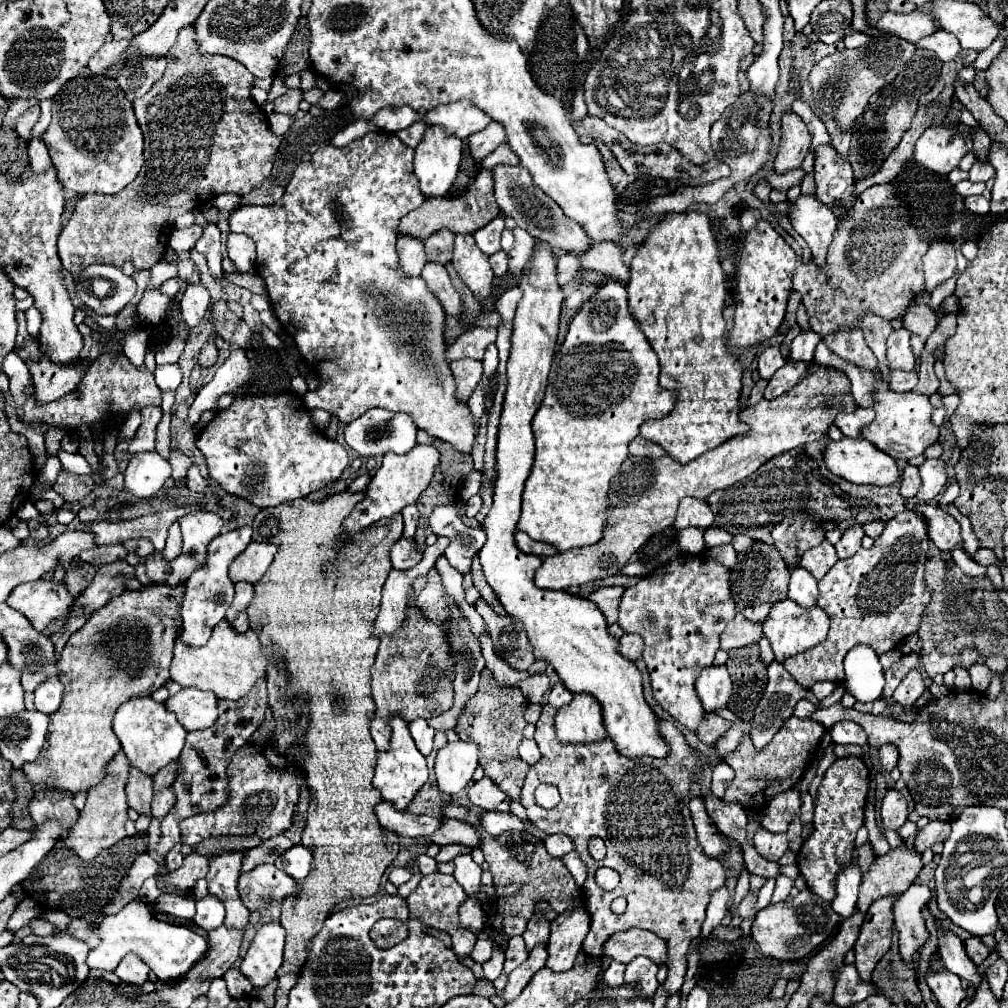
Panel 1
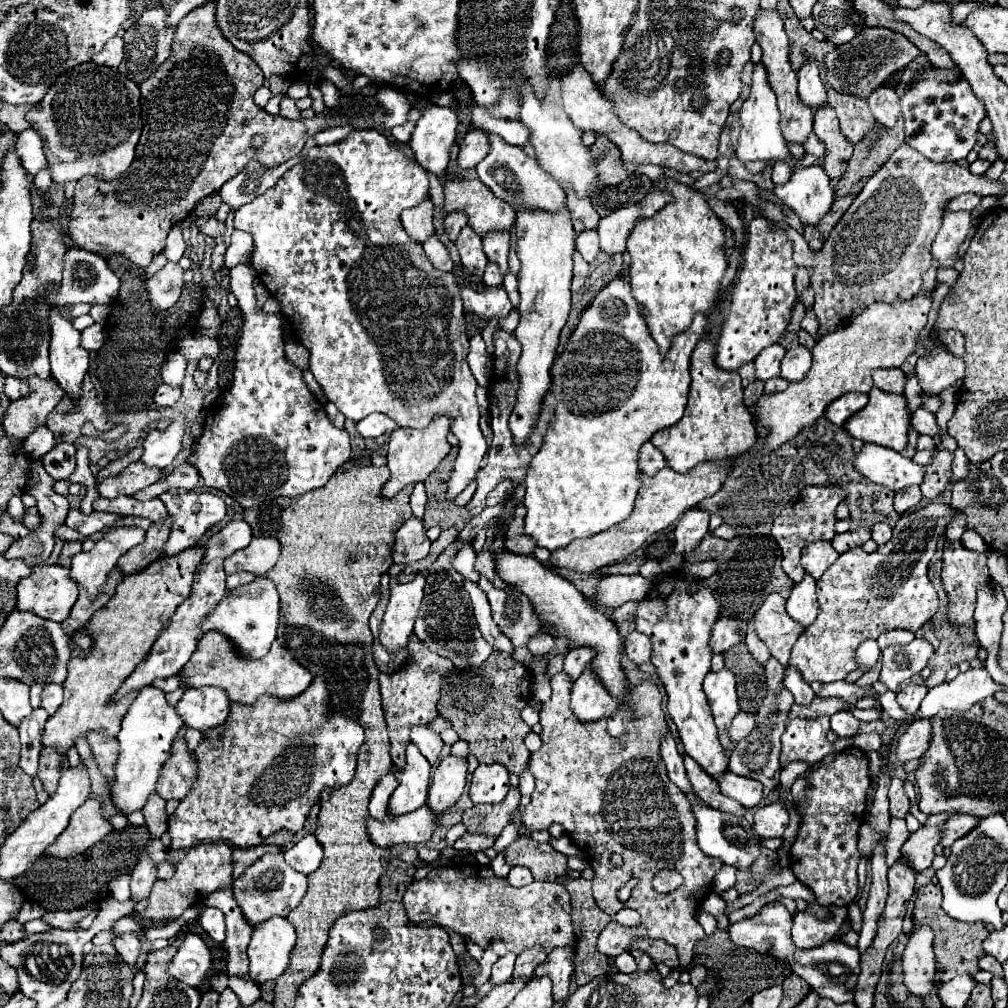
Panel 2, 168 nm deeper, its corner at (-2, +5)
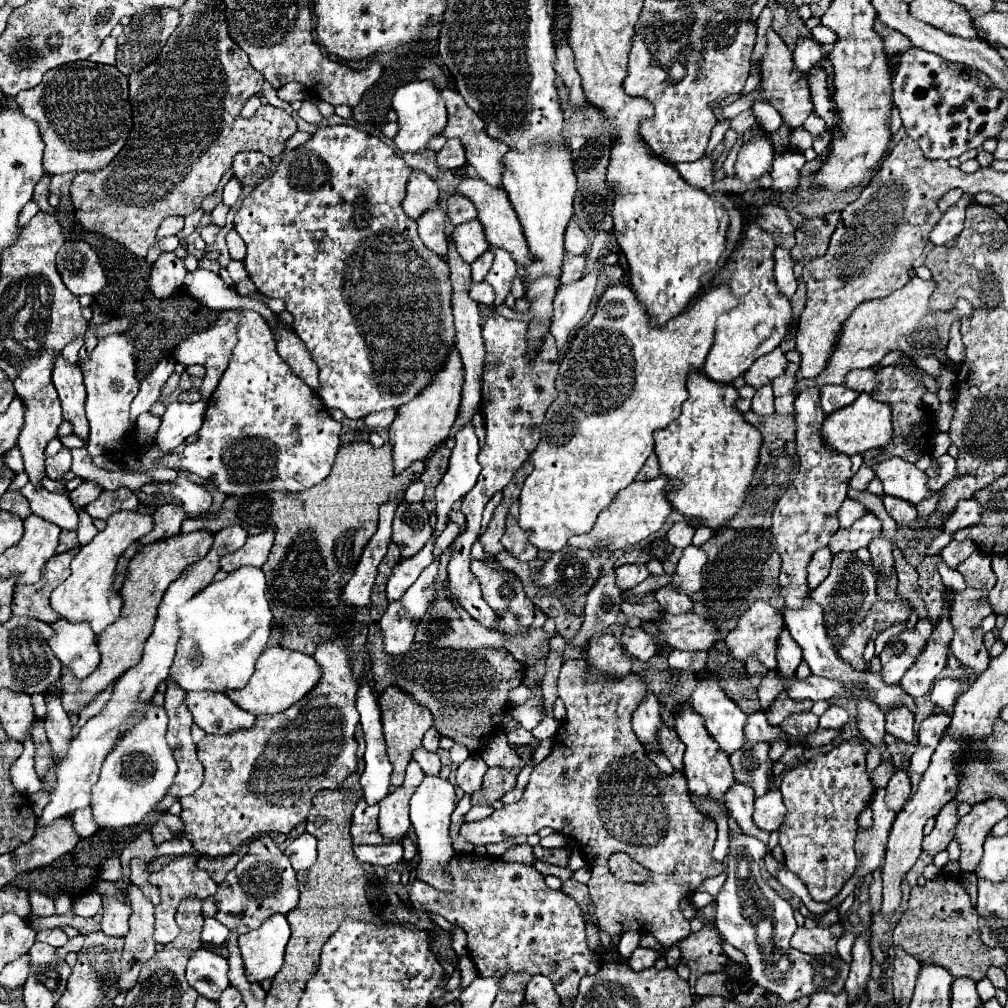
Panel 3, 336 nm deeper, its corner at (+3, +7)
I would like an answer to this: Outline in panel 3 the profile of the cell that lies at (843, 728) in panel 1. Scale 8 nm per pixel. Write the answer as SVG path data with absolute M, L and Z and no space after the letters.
M830 706L822 716L820 716L820 726L822 728L842 728L848 722L848 712L840 706Z

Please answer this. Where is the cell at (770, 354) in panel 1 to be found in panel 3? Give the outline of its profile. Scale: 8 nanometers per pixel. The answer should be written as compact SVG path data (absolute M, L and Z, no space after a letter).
M776 348L770 354L766 354L760 360L756 360L756 364L752 364L752 368L744 374L744 380L746 380L748 386L758 390L764 384L770 384L776 376L784 374L786 364L788 364L788 360L786 360L784 352L780 348Z

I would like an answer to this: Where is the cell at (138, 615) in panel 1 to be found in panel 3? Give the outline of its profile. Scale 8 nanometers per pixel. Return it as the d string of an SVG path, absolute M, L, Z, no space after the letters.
M196 530L190 534L176 534L170 538L162 538L156 544L144 546L130 562L128 576L124 580L124 586L120 590L124 598L122 614L120 620L110 624L100 636L98 636L98 648L102 654L100 666L86 678L86 680L72 680L72 676L64 676L64 698L62 706L66 712L80 712L98 692L102 692L110 682L114 682L118 676L122 676L128 668L136 666L142 660L144 644L148 636L152 634L154 620L156 620L156 610L158 604L166 592L166 588L180 576L180 572L196 562L202 560L208 550L212 548L214 534L208 530Z

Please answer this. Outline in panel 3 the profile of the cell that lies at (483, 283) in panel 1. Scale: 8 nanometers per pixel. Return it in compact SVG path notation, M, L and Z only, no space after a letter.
M470 220L466 224L456 226L452 232L452 238L456 242L458 254L466 262L474 262L482 252L486 252L490 248L490 244L486 242L486 236L484 236L484 228L478 220Z

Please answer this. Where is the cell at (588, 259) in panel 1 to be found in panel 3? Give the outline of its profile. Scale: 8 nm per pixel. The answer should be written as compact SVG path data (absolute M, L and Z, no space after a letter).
M570 220L568 228L564 232L564 250L570 254L584 254L586 246L588 246L586 234L580 230L580 226L574 220Z

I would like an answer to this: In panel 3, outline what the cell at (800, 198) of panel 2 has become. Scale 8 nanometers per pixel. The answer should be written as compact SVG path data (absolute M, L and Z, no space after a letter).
M786 150L782 154L774 154L774 168L772 168L772 190L776 192L786 192L792 194L796 192L798 178L800 178L800 168L804 166L804 154Z

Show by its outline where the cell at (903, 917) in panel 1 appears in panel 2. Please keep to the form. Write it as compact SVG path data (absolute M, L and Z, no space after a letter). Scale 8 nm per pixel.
M915 924L903 952L903 976L911 994L925 998L935 986L935 932L927 924Z

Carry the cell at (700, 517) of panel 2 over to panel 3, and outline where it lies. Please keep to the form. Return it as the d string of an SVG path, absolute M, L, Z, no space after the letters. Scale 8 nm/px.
M676 522L676 524L668 530L668 534L666 534L668 542L670 542L672 546L676 546L676 548L686 548L686 546L690 546L690 544L692 544L692 536L694 536L694 526L690 526L690 524L686 524L686 522Z

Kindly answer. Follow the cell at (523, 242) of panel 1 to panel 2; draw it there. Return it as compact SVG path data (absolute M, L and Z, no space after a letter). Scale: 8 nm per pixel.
M507 272L505 278L503 278L503 286L511 298L511 304L513 306L519 306L519 292L517 292L517 274L515 272Z

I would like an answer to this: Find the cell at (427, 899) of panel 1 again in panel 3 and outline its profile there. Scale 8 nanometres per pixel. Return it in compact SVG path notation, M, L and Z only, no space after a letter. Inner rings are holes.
M458 854L450 864L450 872L454 878L452 892L436 892L436 888L420 880L414 882L410 890L412 910L436 912L464 928L468 934L468 954L478 974L498 978L502 992L520 992L534 974L544 974L554 982L560 1002L572 1006L578 996L580 978L596 974L602 966L602 952L588 946L586 916L576 900L562 890L548 888L544 876L532 864ZM580 952L584 952L584 958L576 958Z

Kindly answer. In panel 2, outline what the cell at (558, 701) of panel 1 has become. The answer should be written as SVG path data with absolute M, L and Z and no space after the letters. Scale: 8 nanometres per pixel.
M577 648L577 650L571 650L567 656L565 656L565 662L563 662L563 672L575 680L583 670L585 666L591 662L593 658L593 652L587 650L587 648Z

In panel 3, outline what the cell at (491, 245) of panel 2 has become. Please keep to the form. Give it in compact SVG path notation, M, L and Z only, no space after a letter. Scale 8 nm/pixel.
M490 248L490 250L494 252L494 264L484 282L494 288L496 294L494 306L502 306L512 290L512 280L516 278L516 262L502 248Z

